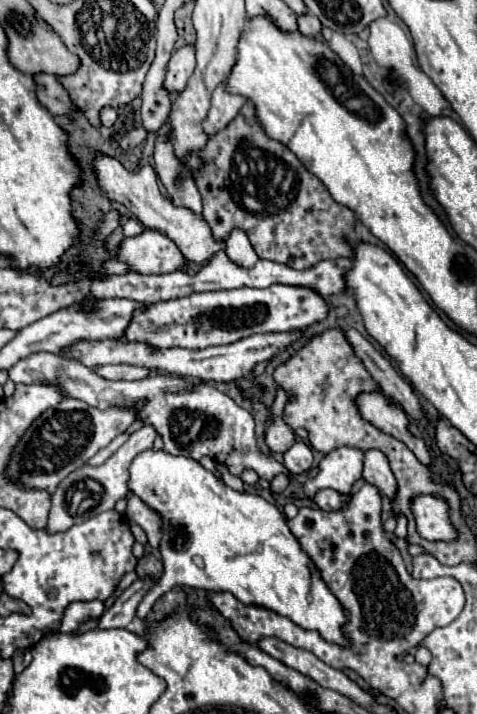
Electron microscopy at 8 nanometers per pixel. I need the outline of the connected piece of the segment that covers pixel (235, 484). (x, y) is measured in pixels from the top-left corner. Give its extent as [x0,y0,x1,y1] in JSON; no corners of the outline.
[216,463,245,492]

